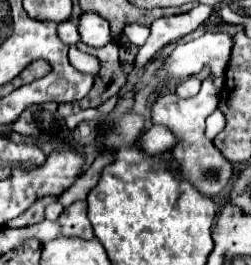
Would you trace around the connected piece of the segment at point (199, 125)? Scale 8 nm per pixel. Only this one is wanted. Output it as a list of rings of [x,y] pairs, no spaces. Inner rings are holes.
[[[210,76],[203,81],[201,91],[195,97],[181,99],[175,93],[167,93],[159,97],[151,107],[151,121],[157,125],[165,125],[177,137],[177,143],[169,151],[179,163],[179,171],[205,197],[219,195],[233,177],[233,163],[223,157],[223,153],[213,145],[211,139],[205,137],[205,119],[217,109],[220,98],[219,89],[215,87],[213,77]]]

